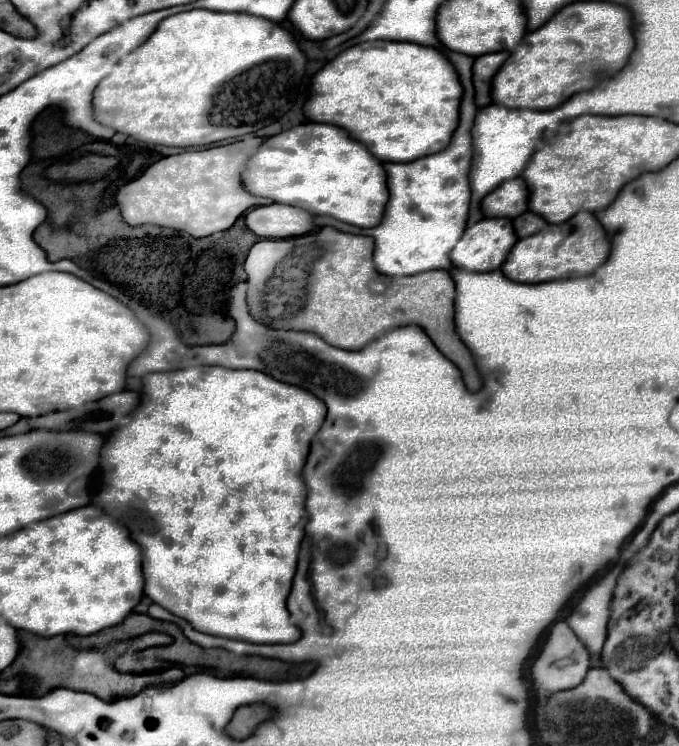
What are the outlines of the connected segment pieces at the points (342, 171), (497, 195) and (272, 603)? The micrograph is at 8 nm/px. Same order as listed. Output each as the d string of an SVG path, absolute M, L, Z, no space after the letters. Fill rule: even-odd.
M304 122L268 138L250 158L242 182L256 196L298 206L318 216L334 216L360 228L378 226L388 202L382 162L334 124Z
M522 178L506 180L482 200L482 212L488 218L516 218L528 210L528 190Z
M190 366L184 370L170 370L170 372L154 372L144 376L144 390L140 406L130 414L130 418L108 434L108 440L102 448L102 488L94 496L92 504L100 506L122 524L130 528L132 540L136 540L142 548L144 562L144 594L160 604L162 608L170 610L172 614L188 620L194 624L194 630L204 634L214 634L222 638L234 638L252 644L290 644L300 640L302 632L298 626L290 622L290 614L286 610L286 598L290 594L292 578L296 572L296 560L300 542L304 538L304 524L306 524L306 484L302 478L304 462L310 452L310 442L320 430L326 418L326 404L302 390L300 386L290 386L262 374L258 370L230 370L222 366ZM230 500L240 502L240 510L230 520Z

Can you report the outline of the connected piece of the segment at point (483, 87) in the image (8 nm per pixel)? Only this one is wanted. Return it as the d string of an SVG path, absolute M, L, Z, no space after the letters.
M508 52L498 54L484 54L474 60L474 88L476 88L476 104L478 108L488 106L492 102L490 98L490 78L498 72L498 66L508 58Z

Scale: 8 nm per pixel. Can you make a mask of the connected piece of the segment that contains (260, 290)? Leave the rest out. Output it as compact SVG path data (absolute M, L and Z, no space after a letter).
M330 226L288 240L256 242L250 248L244 264L244 270L248 274L250 314L270 328L314 332L336 348L364 348L366 344L388 332L386 326L382 326L382 298L374 298L374 294L370 294L370 282L376 270L372 262L372 252L374 240L370 236L356 236L346 232L342 234Z

